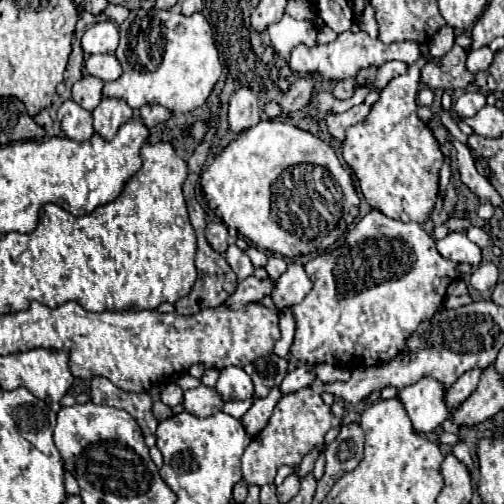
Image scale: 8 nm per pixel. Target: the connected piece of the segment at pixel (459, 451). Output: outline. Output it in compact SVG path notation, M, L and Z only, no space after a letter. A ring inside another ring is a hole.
M463 440L453 446L453 454L455 454L455 458L457 458L461 464L467 466L467 470L469 470L469 474L471 474L471 472L473 472L473 460L471 460L469 448L467 448L467 444L465 444Z

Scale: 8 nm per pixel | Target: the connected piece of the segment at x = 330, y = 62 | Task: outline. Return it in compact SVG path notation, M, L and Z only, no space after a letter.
M343 32L333 42L323 46L295 46L291 52L289 66L299 74L319 74L323 80L345 80L355 78L361 68L369 66L383 66L383 62L389 60L401 60L407 64L413 64L419 60L419 44L417 42L395 42L395 44L383 44L379 40L369 38L367 32Z

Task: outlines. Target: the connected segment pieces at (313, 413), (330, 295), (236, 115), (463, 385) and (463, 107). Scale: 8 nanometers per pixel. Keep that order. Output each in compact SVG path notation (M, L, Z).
M303 388L295 394L285 394L277 406L273 408L273 414L267 422L267 426L259 432L257 440L247 446L243 458L241 458L241 466L243 466L243 478L249 486L263 486L273 482L277 468L281 466L295 466L301 462L301 458L305 454L309 454L315 446L323 444L323 436L331 430L337 428L341 424L341 420L337 416L331 414L331 406L327 406L321 400L321 394L311 390L311 388Z
M371 210L363 216L347 234L345 244L349 250L337 248L323 252L305 264L313 288L301 304L291 308L297 322L291 356L303 364L315 366L327 362L345 370L355 370L359 366L377 366L391 360L405 348L405 340L415 332L417 324L441 310L447 286L461 278L459 264L445 260L437 252L433 236L429 236L421 224L393 220L379 210Z
M241 88L229 102L229 130L241 134L259 122L257 96L249 88Z
M469 370L469 372L465 372L465 374L447 390L445 402L447 402L447 406L449 406L451 410L457 408L463 400L467 400L467 398L475 392L481 372L483 372L483 370Z
M465 92L453 106L455 114L461 118L475 116L485 106L485 96L481 92Z

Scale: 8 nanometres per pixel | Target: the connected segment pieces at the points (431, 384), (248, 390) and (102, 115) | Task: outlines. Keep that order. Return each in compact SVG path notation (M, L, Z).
M421 378L417 384L399 390L397 398L401 400L417 434L435 432L441 422L449 418L449 410L443 402L443 390L443 384L433 378Z
M229 366L221 370L221 376L215 384L215 392L223 398L223 402L231 400L247 400L253 396L251 376L237 366Z
M103 98L101 104L93 110L93 128L103 140L111 140L119 126L133 118L133 110L115 98Z

